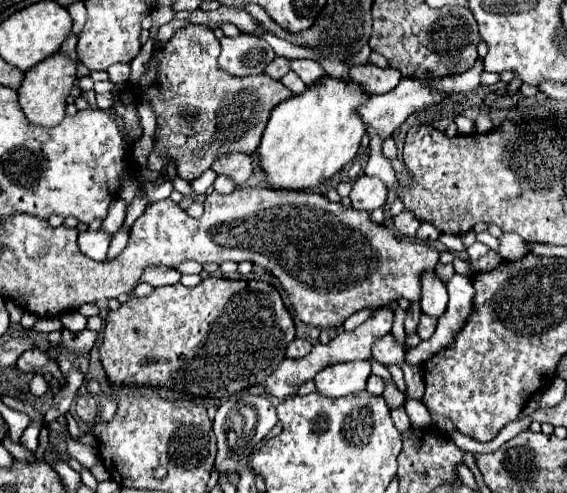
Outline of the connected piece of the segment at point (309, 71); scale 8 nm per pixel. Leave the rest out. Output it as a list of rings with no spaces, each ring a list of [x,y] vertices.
[[[290,60],[290,70],[296,72],[306,86],[312,86],[322,76],[326,76],[326,72],[314,60]]]

